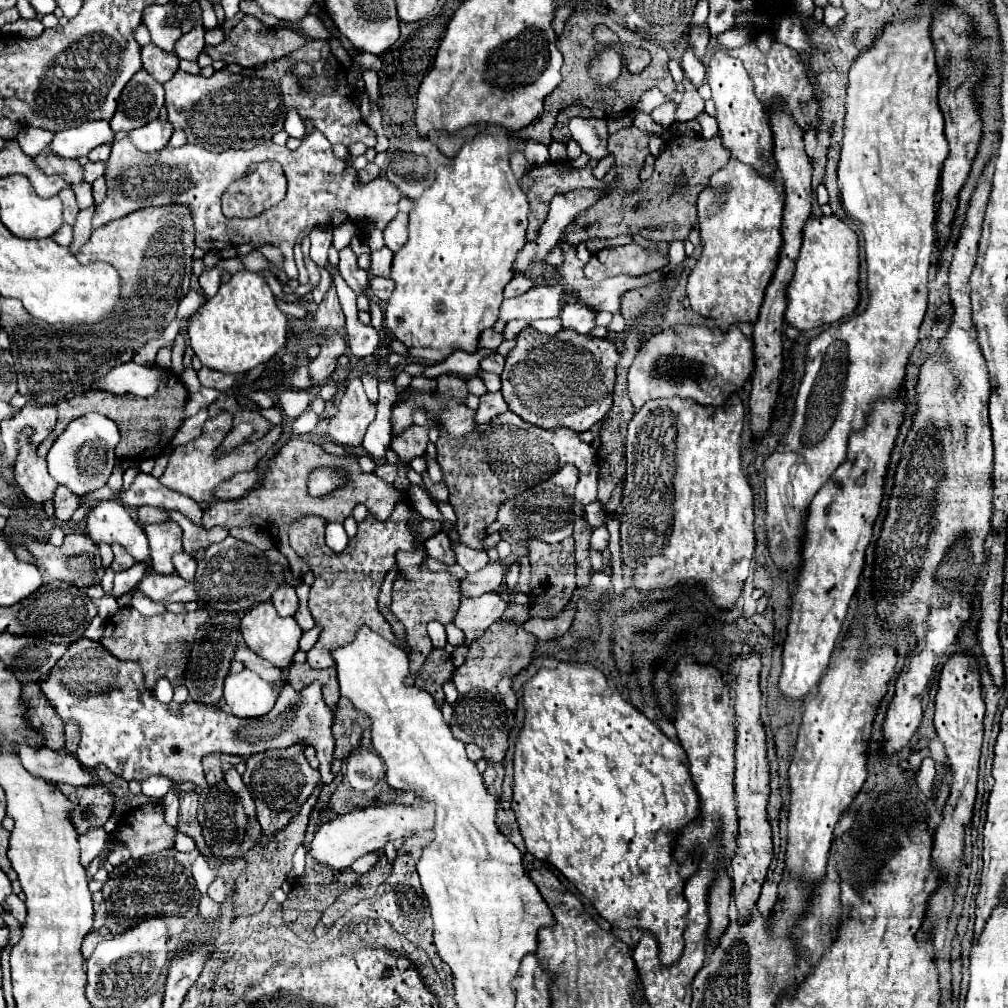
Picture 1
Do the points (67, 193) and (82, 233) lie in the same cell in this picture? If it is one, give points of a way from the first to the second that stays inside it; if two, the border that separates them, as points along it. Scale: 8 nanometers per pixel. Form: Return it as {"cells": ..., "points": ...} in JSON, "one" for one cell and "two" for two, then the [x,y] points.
{"cells":"two","points":[[73,226],[75,224],[75,219],[77,218],[77,215],[80,213],[80,210]]}

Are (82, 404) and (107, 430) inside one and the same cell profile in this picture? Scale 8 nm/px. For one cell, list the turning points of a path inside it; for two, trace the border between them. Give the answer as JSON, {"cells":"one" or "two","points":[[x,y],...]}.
{"cells":"two","points":[[59,437],[73,419],[92,412],[105,415],[105,417],[108,417],[117,424],[120,433],[120,441],[115,451],[118,462]]}

